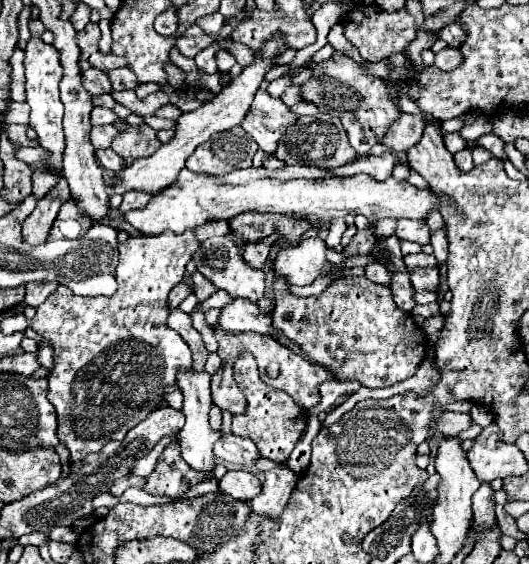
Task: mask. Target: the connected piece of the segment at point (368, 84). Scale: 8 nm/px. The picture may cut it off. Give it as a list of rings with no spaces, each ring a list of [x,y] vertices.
[[[335,50],[329,60],[319,64],[307,62],[307,66],[313,70],[313,76],[301,86],[301,100],[315,104],[319,112],[339,116],[355,152],[361,156],[369,154],[369,150],[383,138],[391,122],[399,118],[393,90],[381,78],[365,72],[357,62],[339,50]]]

